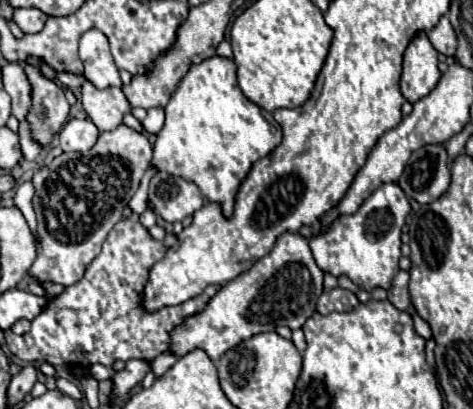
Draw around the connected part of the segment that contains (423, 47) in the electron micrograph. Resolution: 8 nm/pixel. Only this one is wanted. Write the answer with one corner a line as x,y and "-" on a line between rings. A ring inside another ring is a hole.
425,34
415,36
403,56
401,94
415,104
435,88
439,78
441,72
437,68
437,50

